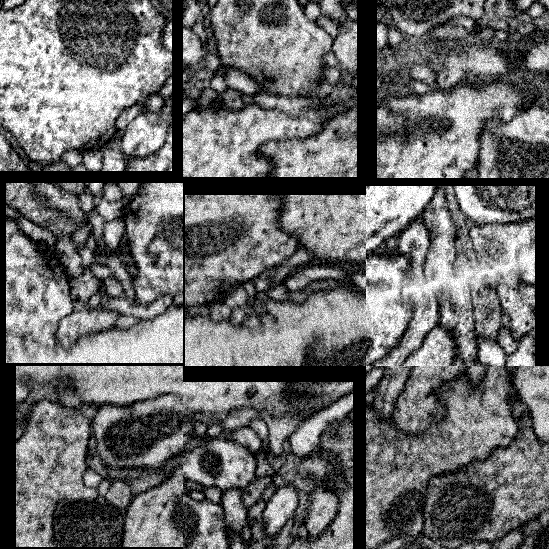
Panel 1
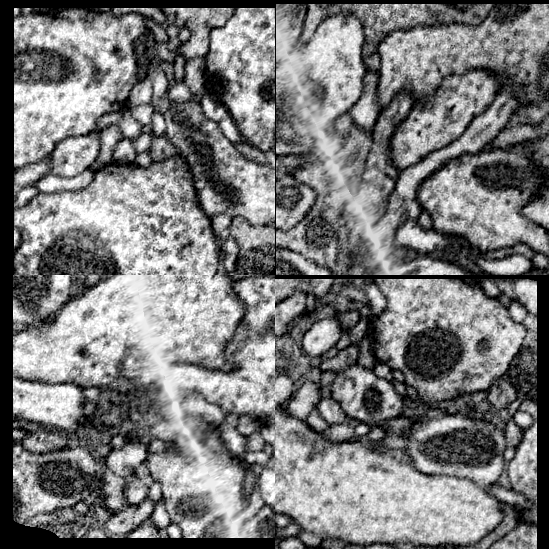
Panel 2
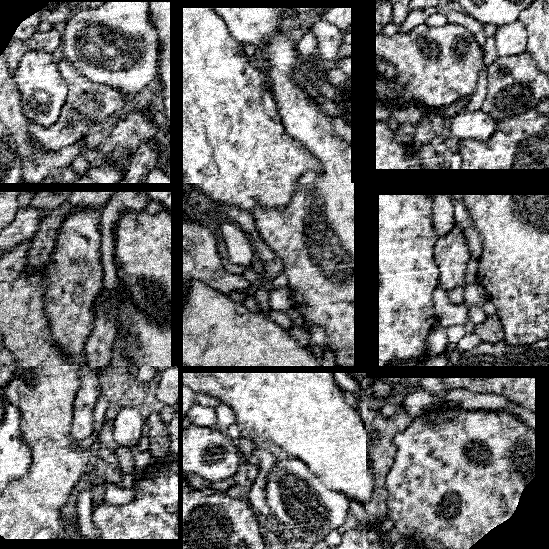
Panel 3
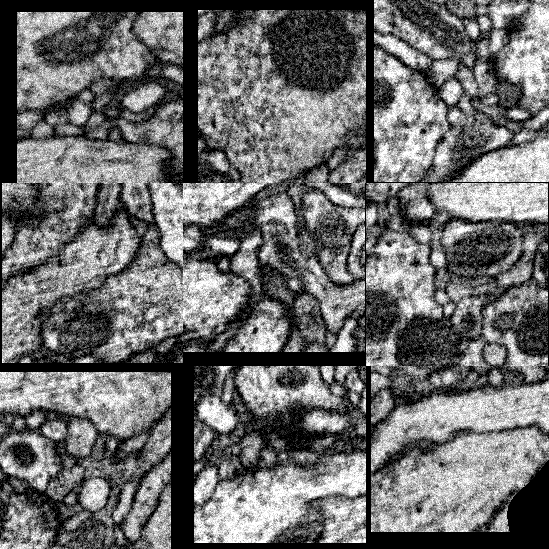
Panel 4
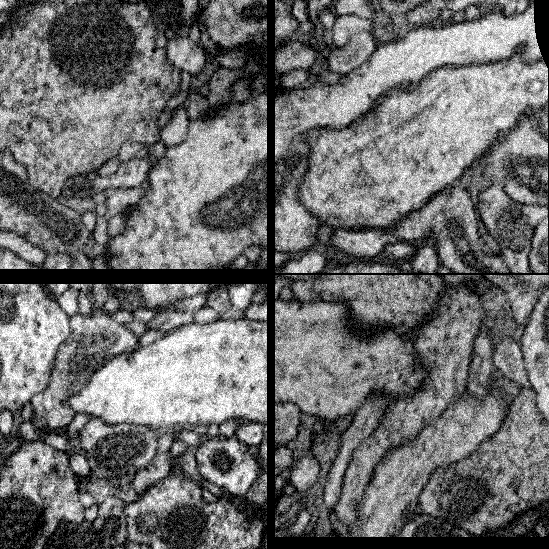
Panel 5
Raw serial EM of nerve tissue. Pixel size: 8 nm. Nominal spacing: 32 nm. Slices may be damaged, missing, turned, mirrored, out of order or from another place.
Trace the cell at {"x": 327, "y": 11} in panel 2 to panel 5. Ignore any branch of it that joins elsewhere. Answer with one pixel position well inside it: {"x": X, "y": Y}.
{"x": 529, "y": 461}

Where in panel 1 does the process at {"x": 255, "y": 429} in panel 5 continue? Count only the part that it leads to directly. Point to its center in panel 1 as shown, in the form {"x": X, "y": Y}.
{"x": 245, "y": 437}

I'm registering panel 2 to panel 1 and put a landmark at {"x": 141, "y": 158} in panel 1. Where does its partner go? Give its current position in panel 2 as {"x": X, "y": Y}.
{"x": 81, "y": 138}

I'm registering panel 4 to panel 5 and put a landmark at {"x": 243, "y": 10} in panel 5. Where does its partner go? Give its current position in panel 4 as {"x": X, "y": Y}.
{"x": 277, "y": 375}

